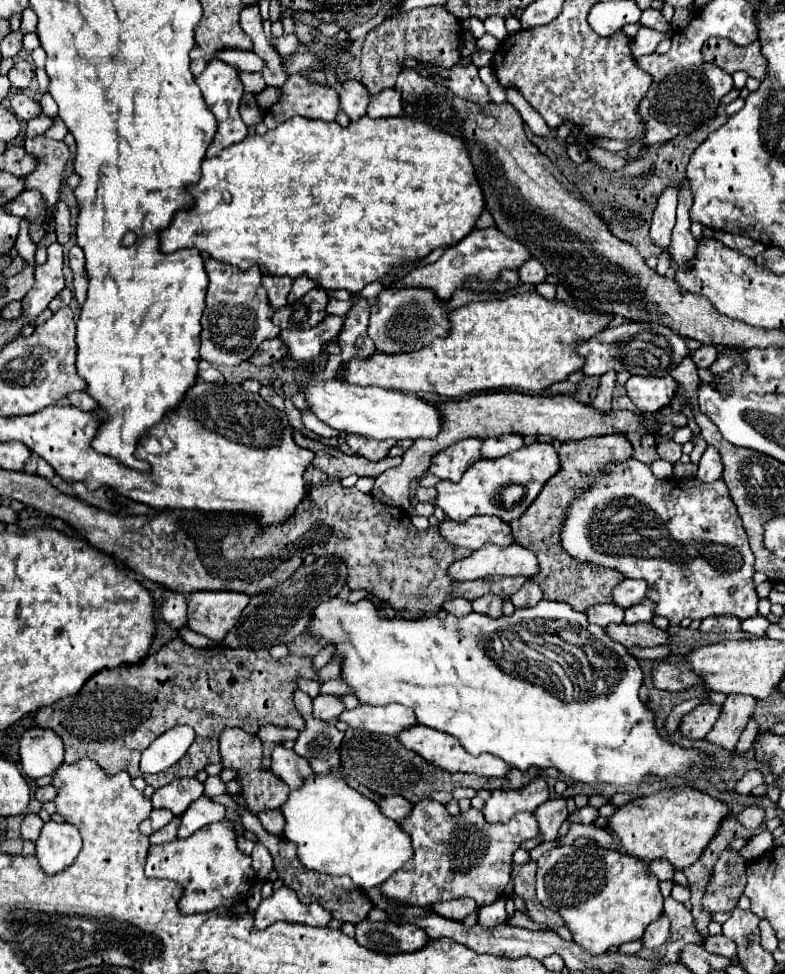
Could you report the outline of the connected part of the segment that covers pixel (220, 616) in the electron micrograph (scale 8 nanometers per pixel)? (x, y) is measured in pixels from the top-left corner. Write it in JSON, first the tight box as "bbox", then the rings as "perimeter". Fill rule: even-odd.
{"bbox":[187,592,249,642],"perimeter":[[[195,592],[187,610],[189,628],[215,642],[223,642],[247,604],[249,596],[241,592]]]}

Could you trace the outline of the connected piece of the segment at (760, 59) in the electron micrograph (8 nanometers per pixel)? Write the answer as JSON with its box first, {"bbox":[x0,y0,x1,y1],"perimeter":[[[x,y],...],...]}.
{"bbox":[703,38,767,82],"perimeter":[[[711,38],[703,46],[703,58],[705,62],[717,64],[727,74],[743,70],[759,82],[765,78],[767,72],[767,60],[761,54],[759,40],[755,40],[749,46],[737,46],[731,44],[731,40],[727,38]]]}

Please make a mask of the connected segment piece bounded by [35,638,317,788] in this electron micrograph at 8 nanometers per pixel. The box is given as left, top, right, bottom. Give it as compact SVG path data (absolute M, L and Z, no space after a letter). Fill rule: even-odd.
M171 640L163 646L157 654L151 654L139 666L121 666L113 670L103 670L79 690L79 694L71 698L63 698L53 706L41 708L35 716L35 722L41 728L55 730L67 748L67 764L73 764L81 758L95 760L105 772L129 772L131 778L141 776L139 770L139 756L141 752L163 732L173 726L187 724L195 730L195 742L191 744L189 752L171 768L159 774L149 774L147 784L159 788L169 784L171 780L197 776L207 764L219 764L219 732L223 728L241 728L249 734L257 734L261 726L275 724L275 726L291 726L303 730L305 720L299 716L293 704L293 692L297 690L297 678L317 680L317 672L313 670L313 658L309 656L287 656L281 660L271 658L267 650L249 650L249 648L227 648L227 646L213 646L213 648L193 648L183 640Z

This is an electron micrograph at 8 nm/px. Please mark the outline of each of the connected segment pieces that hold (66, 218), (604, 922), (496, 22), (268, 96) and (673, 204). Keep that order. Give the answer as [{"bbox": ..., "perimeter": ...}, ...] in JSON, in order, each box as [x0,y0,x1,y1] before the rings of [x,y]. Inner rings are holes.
[{"bbox":[55,201,72,245],"perimeter":[[[58,201],[56,206],[57,211],[55,213],[55,233],[57,241],[65,245],[71,238],[72,227],[70,224],[70,209],[63,201]]]},{"bbox":[537,846,663,954],"perimeter":[[[557,846],[545,852],[537,860],[537,898],[543,906],[559,912],[565,926],[573,934],[573,940],[591,954],[603,954],[613,946],[631,942],[643,936],[645,928],[663,912],[663,896],[659,892],[659,880],[649,872],[645,860],[639,860],[617,850],[601,846]]]},{"bbox":[485,16,507,40],"perimeter":[[[489,16],[489,18],[485,20],[485,28],[487,28],[487,32],[489,32],[489,34],[493,34],[493,36],[495,36],[495,38],[499,38],[499,40],[503,40],[503,38],[507,36],[505,22],[503,22],[503,18],[501,18],[501,16]]]},{"bbox":[256,87,281,109],"perimeter":[[[266,87],[266,89],[256,95],[256,103],[261,109],[270,108],[281,96],[281,90],[273,87]]]},{"bbox":[651,186,679,248],"perimeter":[[[671,186],[667,188],[655,208],[653,214],[653,222],[651,222],[651,242],[659,248],[667,248],[671,242],[671,230],[675,226],[675,208],[677,208],[677,188],[679,186]]]}]

